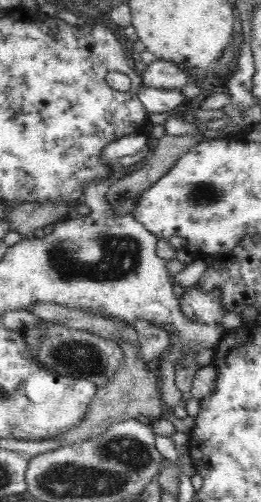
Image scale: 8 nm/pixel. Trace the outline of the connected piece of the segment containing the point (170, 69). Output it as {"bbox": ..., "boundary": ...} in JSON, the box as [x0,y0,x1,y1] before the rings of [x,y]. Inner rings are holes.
{"bbox":[142,59,189,88],"boundary":[[[156,59],[149,63],[142,74],[142,84],[153,88],[181,88],[188,84],[189,73],[185,68],[169,61]]]}

